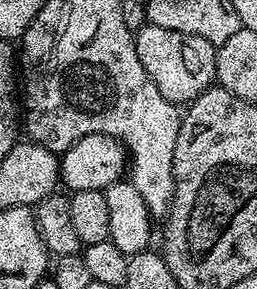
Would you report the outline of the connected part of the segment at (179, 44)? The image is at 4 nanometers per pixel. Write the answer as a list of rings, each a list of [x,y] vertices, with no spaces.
[[[145,22],[144,26],[137,30],[134,35],[138,61],[142,61],[142,69],[158,85],[158,93],[166,97],[166,101],[177,105],[187,105],[197,99],[207,87],[216,83],[216,47],[210,41],[202,37],[194,37],[190,33],[178,33],[174,29],[162,29],[158,25]]]

